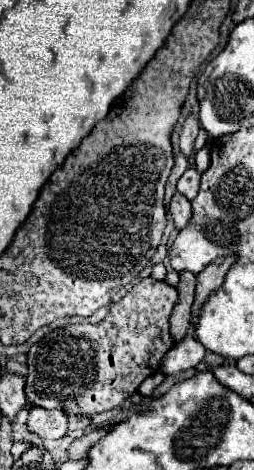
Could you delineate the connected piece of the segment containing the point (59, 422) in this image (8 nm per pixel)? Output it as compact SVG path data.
M33 407L29 409L29 419L27 419L27 429L35 435L39 435L41 439L59 439L67 433L67 425L69 419L65 415L65 411L61 409L41 409L41 407Z

